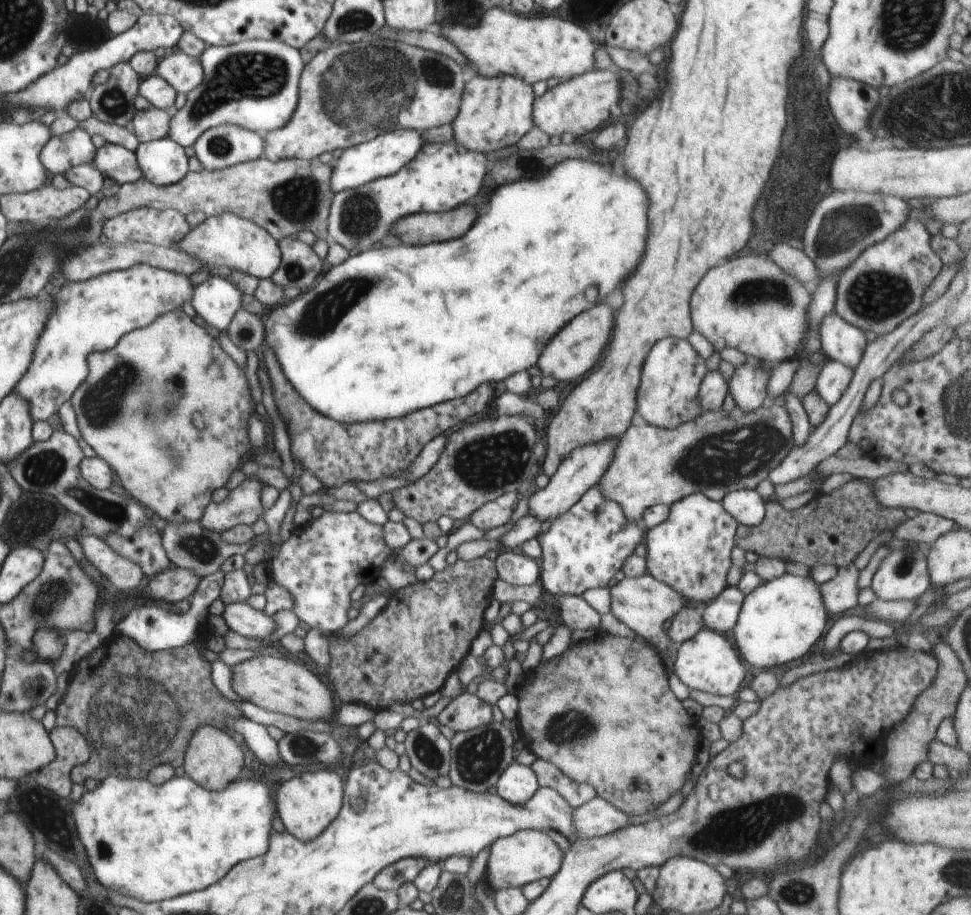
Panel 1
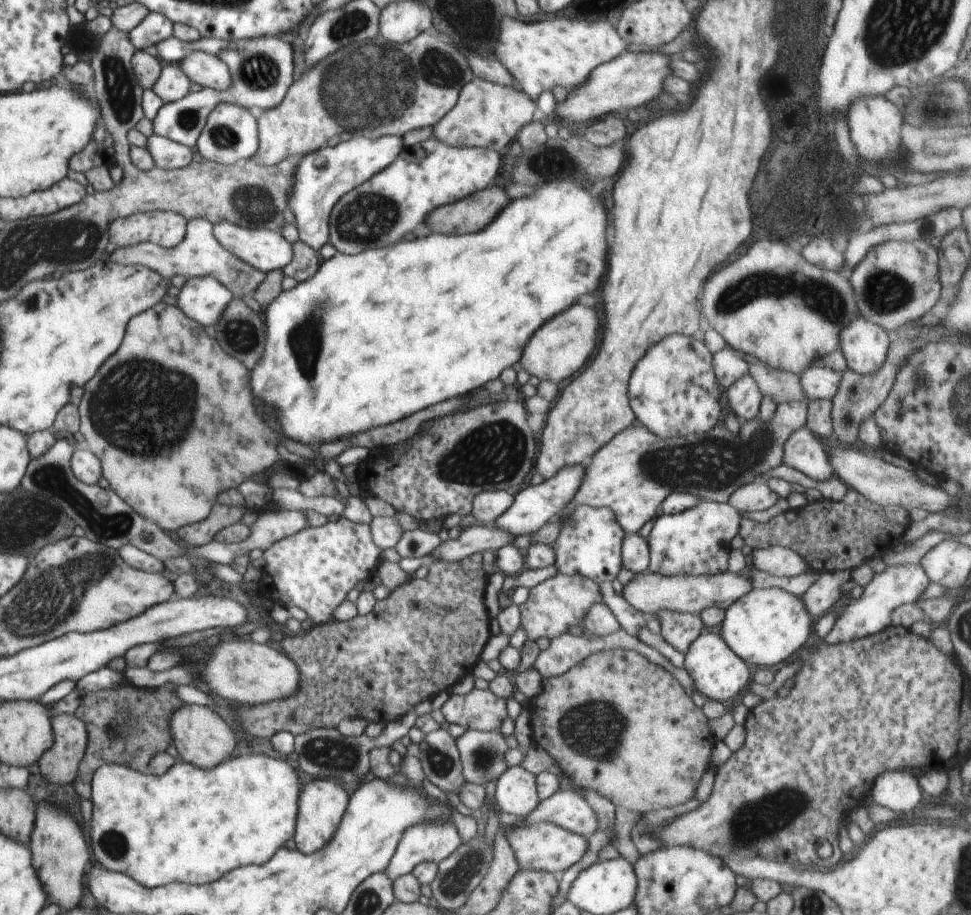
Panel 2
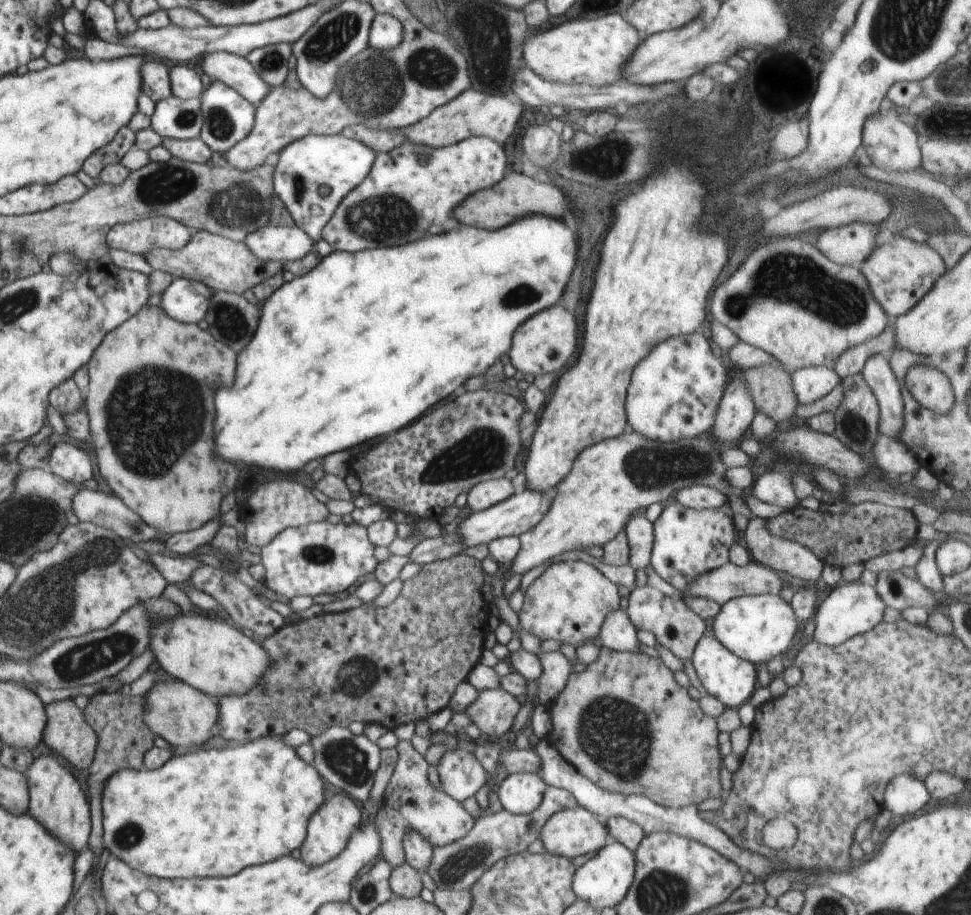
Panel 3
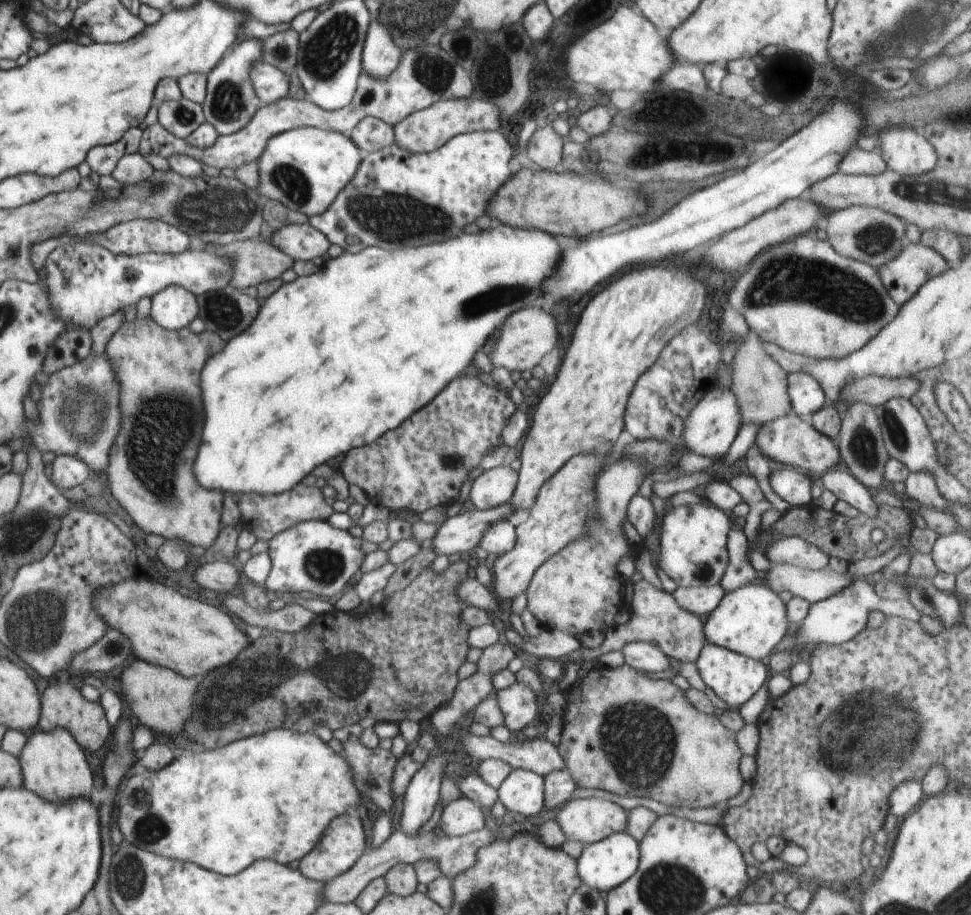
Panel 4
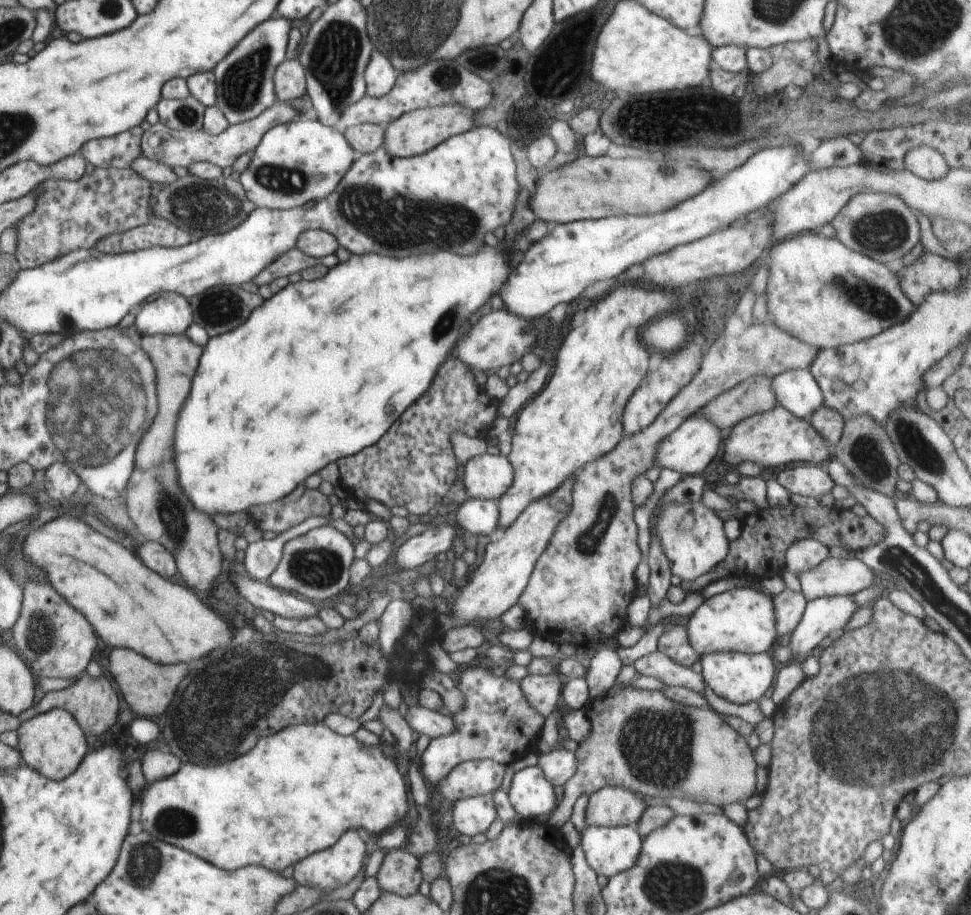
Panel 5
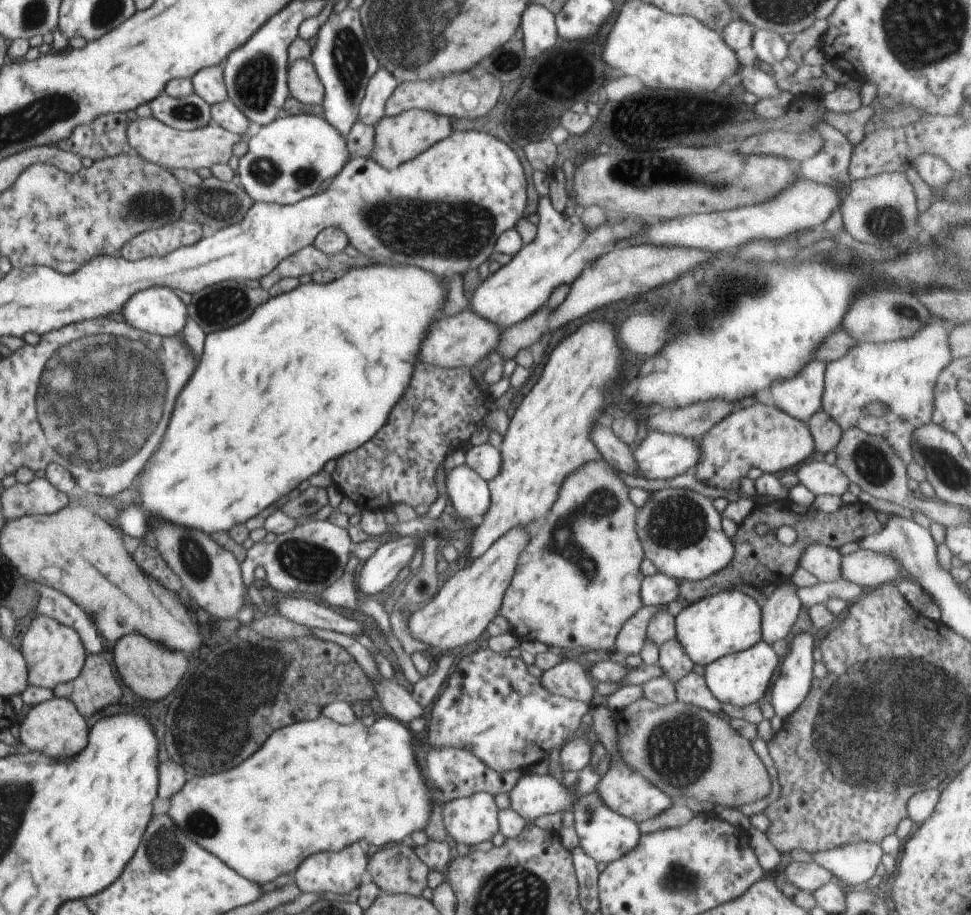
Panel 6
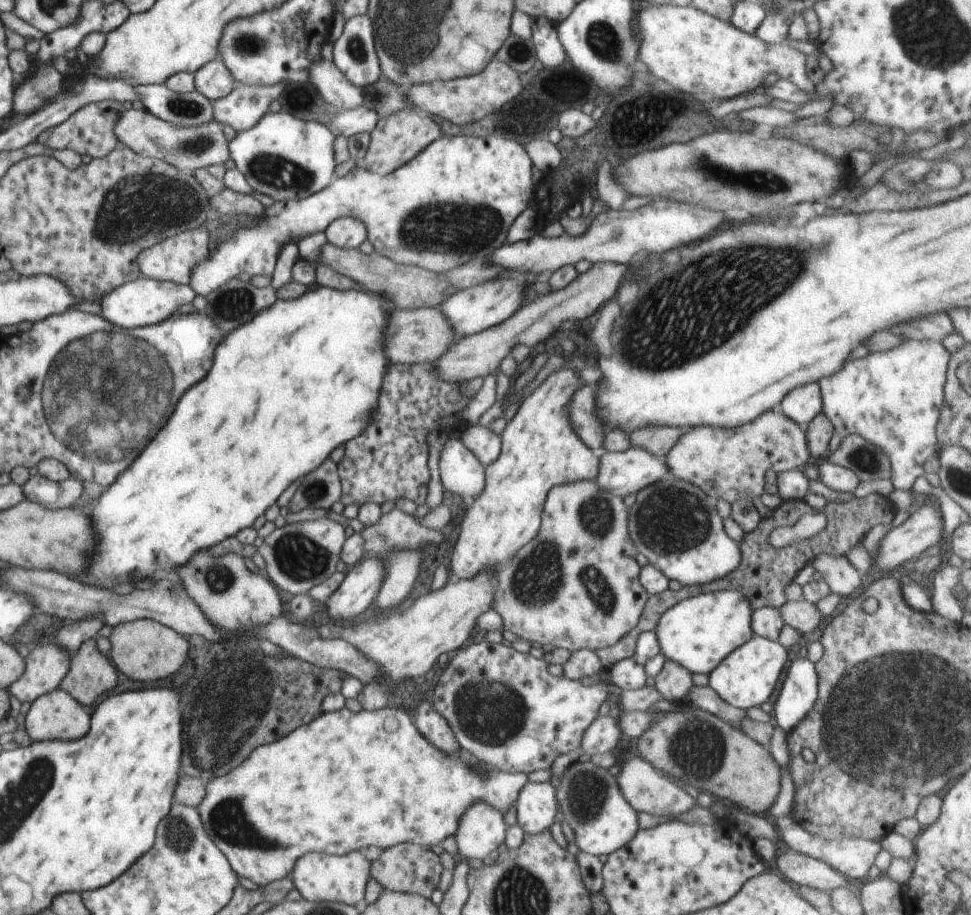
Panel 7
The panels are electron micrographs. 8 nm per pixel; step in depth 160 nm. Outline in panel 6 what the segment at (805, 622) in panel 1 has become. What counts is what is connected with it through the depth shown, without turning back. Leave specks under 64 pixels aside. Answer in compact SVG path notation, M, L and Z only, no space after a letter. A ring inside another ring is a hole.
M728 589L693 602L675 617L675 637L695 664L706 666L728 653L752 648L762 636L761 608L754 598Z

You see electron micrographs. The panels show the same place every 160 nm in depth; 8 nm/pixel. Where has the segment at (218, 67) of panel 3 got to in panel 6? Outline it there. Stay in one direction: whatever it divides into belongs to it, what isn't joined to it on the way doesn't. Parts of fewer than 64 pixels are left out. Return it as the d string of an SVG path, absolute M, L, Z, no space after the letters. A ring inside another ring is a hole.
M296 59L287 67L290 96L305 105L320 105L325 93L311 59Z

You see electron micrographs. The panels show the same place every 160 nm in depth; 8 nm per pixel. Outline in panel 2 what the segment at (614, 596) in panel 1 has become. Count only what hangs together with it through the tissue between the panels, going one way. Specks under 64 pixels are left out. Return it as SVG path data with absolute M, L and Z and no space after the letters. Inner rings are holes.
M650 570L635 574L634 579L623 586L621 594L630 606L640 610L648 618L655 617L661 611L673 613L694 613L698 615L708 607L727 609L743 594L750 592L751 580L749 577L731 573L729 570L717 575L690 575L662 576Z

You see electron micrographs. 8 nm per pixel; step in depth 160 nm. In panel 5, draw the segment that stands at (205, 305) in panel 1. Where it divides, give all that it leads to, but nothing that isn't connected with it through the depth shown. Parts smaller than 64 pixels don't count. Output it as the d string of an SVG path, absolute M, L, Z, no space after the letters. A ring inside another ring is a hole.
M163 293L136 310L136 326L142 335L179 335L193 323L189 299L178 293Z

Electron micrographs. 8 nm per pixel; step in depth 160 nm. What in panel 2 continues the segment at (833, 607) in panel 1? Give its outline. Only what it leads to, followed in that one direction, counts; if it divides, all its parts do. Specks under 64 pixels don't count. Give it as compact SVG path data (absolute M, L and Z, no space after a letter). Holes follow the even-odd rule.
M849 570L824 571L819 574L814 584L802 596L812 618L826 614L840 600L840 596L843 594L840 588L842 588L842 584L846 584L848 580L855 577L852 575L853 572Z

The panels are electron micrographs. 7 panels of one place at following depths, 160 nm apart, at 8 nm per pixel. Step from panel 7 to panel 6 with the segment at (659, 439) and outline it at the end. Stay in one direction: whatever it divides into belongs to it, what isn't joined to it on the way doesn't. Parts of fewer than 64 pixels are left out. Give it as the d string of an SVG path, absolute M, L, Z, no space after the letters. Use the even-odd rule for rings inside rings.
M710 400L673 411L661 411L648 421L648 432L674 433L700 441L712 427L727 417L726 414L730 415L739 409L734 408L736 404L738 402Z

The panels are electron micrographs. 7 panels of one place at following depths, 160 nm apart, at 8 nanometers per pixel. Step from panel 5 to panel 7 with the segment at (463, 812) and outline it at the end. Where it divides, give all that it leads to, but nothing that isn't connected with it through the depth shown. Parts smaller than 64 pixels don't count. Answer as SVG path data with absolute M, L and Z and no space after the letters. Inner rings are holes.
M474 803L466 813L460 815L459 827L454 834L458 850L464 859L484 860L486 856L494 857L496 848L505 841L507 825L504 823L503 814L488 803Z

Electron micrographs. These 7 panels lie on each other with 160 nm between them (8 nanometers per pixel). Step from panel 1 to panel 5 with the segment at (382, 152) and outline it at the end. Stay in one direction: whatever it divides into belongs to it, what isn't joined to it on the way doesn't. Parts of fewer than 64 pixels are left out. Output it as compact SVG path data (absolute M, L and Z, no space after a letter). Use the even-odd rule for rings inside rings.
M296 118L271 128L260 139L247 170L239 177L246 196L260 208L293 209L326 198L337 186L354 162L354 150L345 135L335 127L323 125L318 118Z

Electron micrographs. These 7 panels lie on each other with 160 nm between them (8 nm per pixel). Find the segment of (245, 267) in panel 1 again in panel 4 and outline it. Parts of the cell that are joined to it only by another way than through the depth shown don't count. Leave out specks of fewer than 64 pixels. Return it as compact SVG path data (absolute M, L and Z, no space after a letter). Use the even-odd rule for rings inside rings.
M309 222L291 223L281 229L271 230L268 242L296 261L327 258L327 250L331 245L326 236Z

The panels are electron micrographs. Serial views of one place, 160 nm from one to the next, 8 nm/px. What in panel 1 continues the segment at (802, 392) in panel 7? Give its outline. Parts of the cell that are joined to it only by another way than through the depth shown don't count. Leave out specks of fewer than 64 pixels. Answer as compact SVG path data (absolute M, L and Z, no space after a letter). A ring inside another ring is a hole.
M828 359L817 378L814 391L830 406L837 404L854 376L852 368Z

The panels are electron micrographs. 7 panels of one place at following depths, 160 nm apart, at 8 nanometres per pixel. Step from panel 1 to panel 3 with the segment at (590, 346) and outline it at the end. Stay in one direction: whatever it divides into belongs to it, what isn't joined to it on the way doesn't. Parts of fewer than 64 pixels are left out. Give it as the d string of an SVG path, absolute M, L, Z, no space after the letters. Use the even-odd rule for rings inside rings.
M552 306L536 316L531 316L516 330L509 350L510 362L523 374L552 374L566 368L578 350L578 322L564 306Z

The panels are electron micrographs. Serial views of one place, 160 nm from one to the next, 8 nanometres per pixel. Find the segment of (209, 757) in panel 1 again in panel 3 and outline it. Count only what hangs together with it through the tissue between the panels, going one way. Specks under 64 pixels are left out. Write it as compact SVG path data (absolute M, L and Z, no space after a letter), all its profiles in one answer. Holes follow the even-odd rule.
M172 680L172 682L152 682L151 690L144 698L147 700L143 719L148 728L161 736L170 745L186 750L198 750L210 737L216 735L219 710L210 695L194 690L192 686Z

